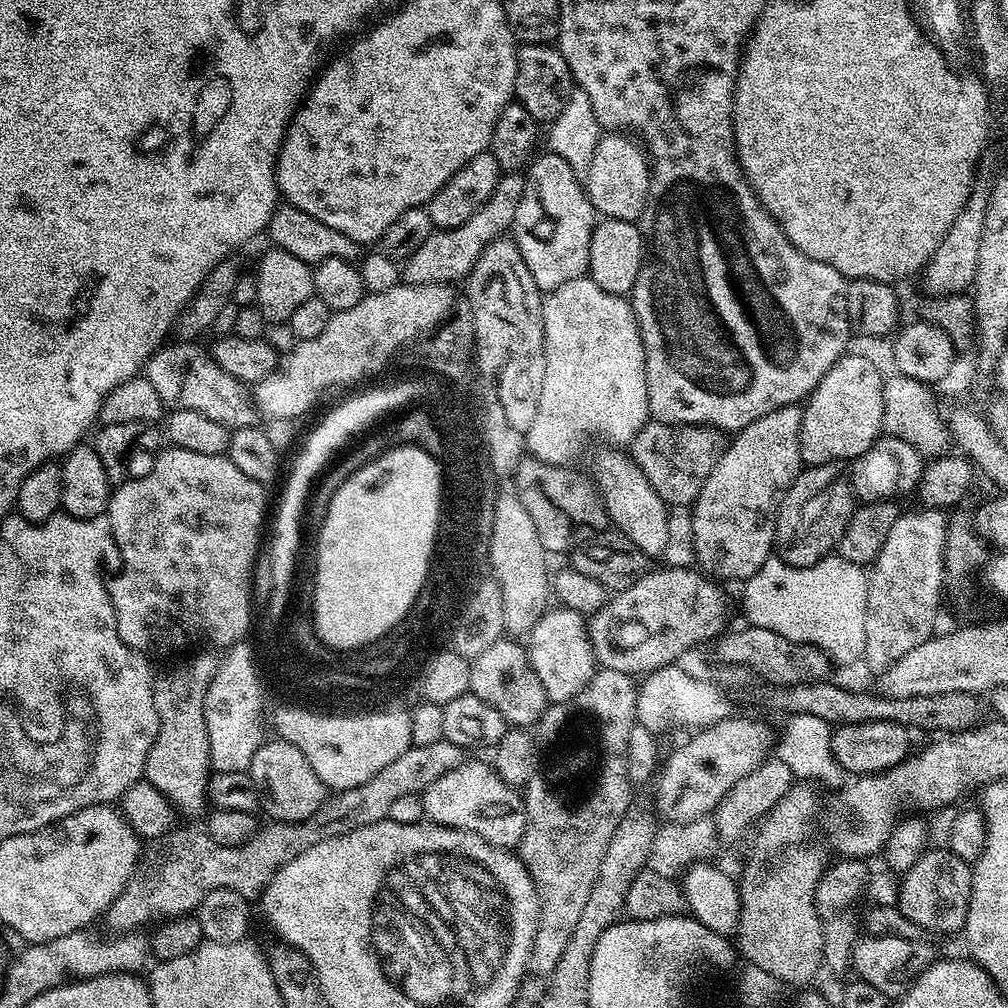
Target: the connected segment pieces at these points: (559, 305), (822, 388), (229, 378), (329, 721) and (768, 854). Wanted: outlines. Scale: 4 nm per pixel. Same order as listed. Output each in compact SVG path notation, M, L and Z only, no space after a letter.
M581 278L571 280L562 286L558 286L554 291L547 293L543 297L544 305L542 306L542 322L544 323L544 381L540 397L536 403L536 412L532 416L532 425L528 427L527 451L533 457L547 464L567 465L568 451L572 448L572 439L580 436L583 432L601 432L608 440L613 440L613 445L628 446L631 445L632 439L642 430L642 426L649 423L648 415L648 387L646 386L646 358L644 357L644 343L640 337L640 327L636 321L636 316L632 312L632 305L623 296L615 296L602 286L598 286L591 278Z
M851 354L840 357L802 408L800 450L805 465L852 462L870 450L884 427L884 382L874 361Z
M168 342L156 349L156 353L148 359L147 364L142 369L143 375L148 377L150 386L154 386L154 390L158 390L158 398L162 398L165 409L175 410L181 408L182 410L198 410L198 414L206 414L206 418L214 418L214 422L225 424L229 430L235 430L242 427L250 427L255 425L258 420L258 411L254 403L253 397L250 395L249 389L234 376L234 374L226 374L226 370L222 370L222 366L218 366L218 362L214 359L211 351L207 347L203 348L200 342Z
M277 707L272 716L276 727L275 735L290 742L306 754L306 762L314 766L314 774L329 790L362 786L378 770L390 766L398 754L412 747L410 738L410 717L386 715L357 717L356 720L337 720L336 717L318 717L308 711L293 711L291 708Z
M808 782L793 783L785 796L767 812L766 819L755 829L757 832L752 840L752 849L744 860L744 869L738 875L740 921L734 940L738 945L739 955L741 952L747 963L766 970L784 986L811 985L808 983L815 978L816 971L821 971L824 955L824 924L816 907L816 887L824 873L826 861L823 850L812 844L811 820L818 816L816 792L812 788L815 787Z

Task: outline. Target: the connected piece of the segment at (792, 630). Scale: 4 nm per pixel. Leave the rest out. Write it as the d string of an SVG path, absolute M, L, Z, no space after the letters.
M829 554L817 564L805 568L795 568L779 558L769 558L743 586L744 612L748 615L746 620L749 625L765 627L766 630L772 630L796 644L820 648L836 664L848 664L855 656L857 659L868 593L868 572L863 567L844 561L837 554Z

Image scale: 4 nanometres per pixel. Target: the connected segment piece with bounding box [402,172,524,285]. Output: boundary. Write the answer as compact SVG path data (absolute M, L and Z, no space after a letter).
M520 172L501 175L494 194L490 194L484 205L473 216L466 218L462 226L433 231L432 236L426 238L426 242L422 242L422 246L418 246L418 250L414 250L408 260L403 261L403 283L451 285L452 280L463 281L467 278L485 246L491 240L503 237L511 229L514 214L518 211L518 198L522 198L523 189L524 178Z

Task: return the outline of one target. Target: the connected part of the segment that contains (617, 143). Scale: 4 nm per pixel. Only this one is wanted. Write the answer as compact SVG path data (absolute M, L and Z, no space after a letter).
M615 130L601 135L586 177L588 197L601 217L639 221L644 213L651 181L650 157L639 139Z

